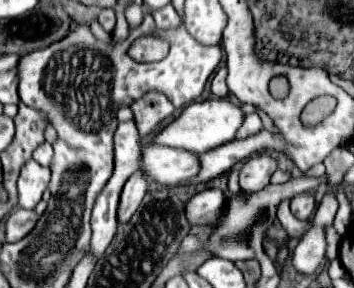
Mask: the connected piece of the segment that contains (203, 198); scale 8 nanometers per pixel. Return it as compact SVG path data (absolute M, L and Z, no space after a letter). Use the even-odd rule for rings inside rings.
M216 187L204 189L202 193L196 193L188 201L188 207L186 207L188 221L192 225L212 225L222 215L224 201L226 201L224 193Z

